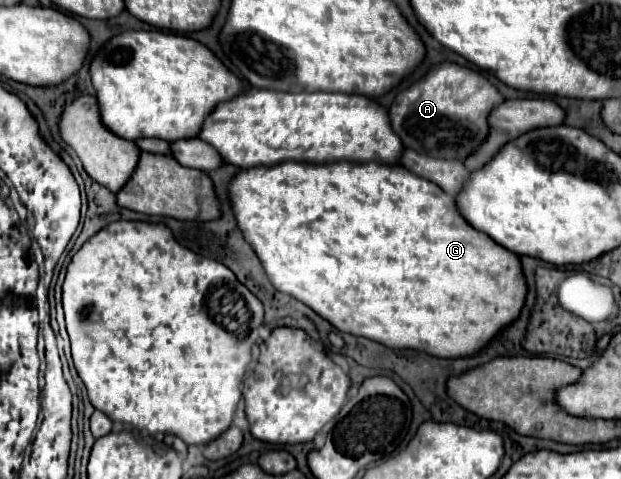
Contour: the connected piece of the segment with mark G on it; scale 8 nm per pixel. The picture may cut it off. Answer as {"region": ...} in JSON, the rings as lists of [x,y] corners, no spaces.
{"region":[[[286,161],[278,163],[274,167],[254,167],[248,171],[240,171],[230,181],[230,197],[232,197],[232,209],[238,219],[238,225],[246,237],[246,241],[252,245],[256,255],[260,257],[272,285],[296,297],[310,309],[314,309],[320,317],[330,321],[340,333],[350,333],[356,337],[366,337],[370,341],[382,343],[390,349],[416,349],[424,351],[428,355],[440,357],[440,359],[458,359],[458,357],[474,357],[478,351],[482,351],[504,327],[514,323],[520,317],[520,311],[526,301],[528,285],[526,277],[522,273],[520,257],[502,245],[498,245],[494,239],[490,239],[486,233],[474,229],[458,211],[456,197],[450,193],[444,193],[438,185],[434,185],[428,179],[416,177],[412,171],[404,169],[402,165],[380,165],[380,163],[330,163],[330,165],[310,165],[310,163],[296,163]]]}

